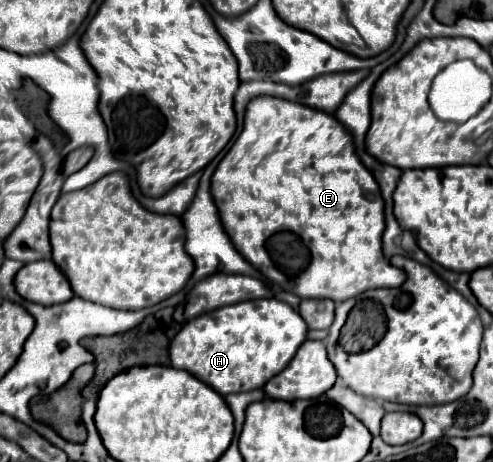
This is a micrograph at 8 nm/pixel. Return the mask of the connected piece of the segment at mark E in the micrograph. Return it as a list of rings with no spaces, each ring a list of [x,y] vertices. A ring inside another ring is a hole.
[[[257,96],[249,102],[247,106],[247,114],[245,114],[245,126],[243,126],[243,132],[239,134],[239,138],[235,140],[235,144],[231,146],[231,150],[227,152],[227,156],[221,160],[221,164],[217,166],[213,178],[211,178],[211,194],[213,194],[213,200],[219,208],[219,216],[221,216],[221,222],[227,230],[227,234],[231,236],[235,248],[247,258],[247,262],[251,262],[253,268],[257,268],[269,282],[281,286],[283,290],[287,292],[293,292],[297,294],[299,298],[329,298],[333,300],[335,304],[339,302],[345,302],[349,298],[355,298],[357,294],[363,294],[365,290],[371,290],[371,288],[389,288],[389,286],[401,286],[406,280],[406,274],[403,270],[395,268],[389,264],[389,260],[385,260],[383,256],[383,250],[381,250],[381,234],[385,230],[385,214],[383,214],[383,198],[381,198],[381,190],[373,178],[373,174],[361,164],[357,152],[355,152],[355,144],[353,144],[353,138],[349,138],[349,132],[345,130],[345,126],[341,126],[341,122],[337,122],[337,118],[333,118],[333,114],[325,114],[321,110],[313,110],[311,106],[301,106],[299,102],[291,102],[291,100],[285,100],[285,98],[275,98],[275,96]],[[279,134],[287,134],[289,140],[285,142],[283,138],[279,138]],[[275,232],[293,232],[301,238],[303,246],[307,248],[305,250],[305,256],[301,256],[299,252],[299,260],[297,260],[297,268],[295,268],[295,274],[287,276],[283,270],[279,270],[275,266],[275,262],[271,260],[267,248],[265,248],[265,242],[267,238],[271,238]]]

